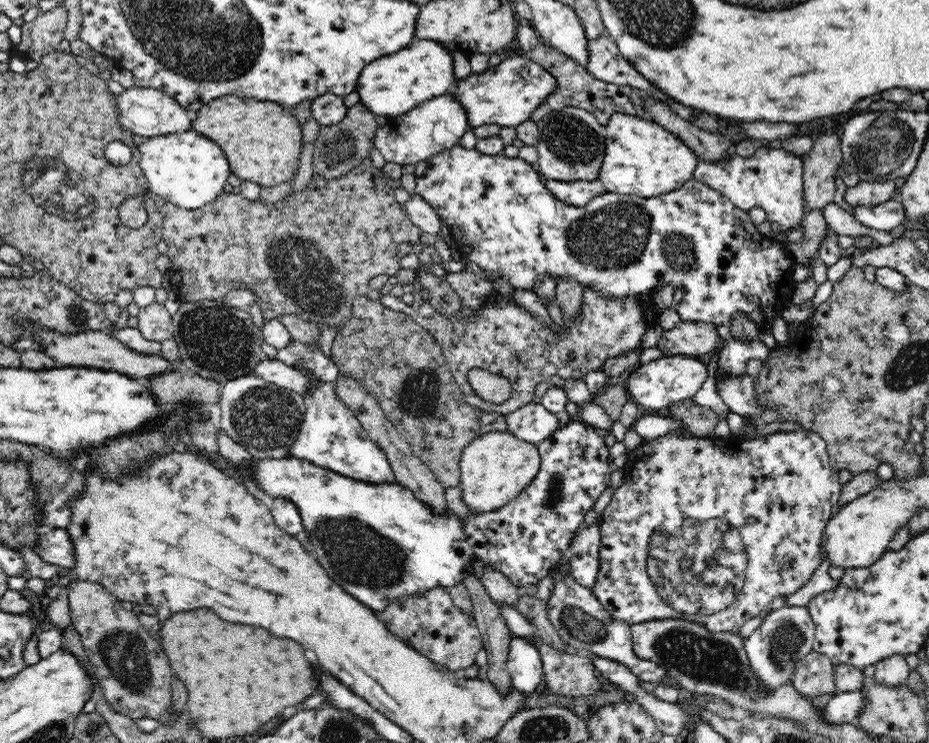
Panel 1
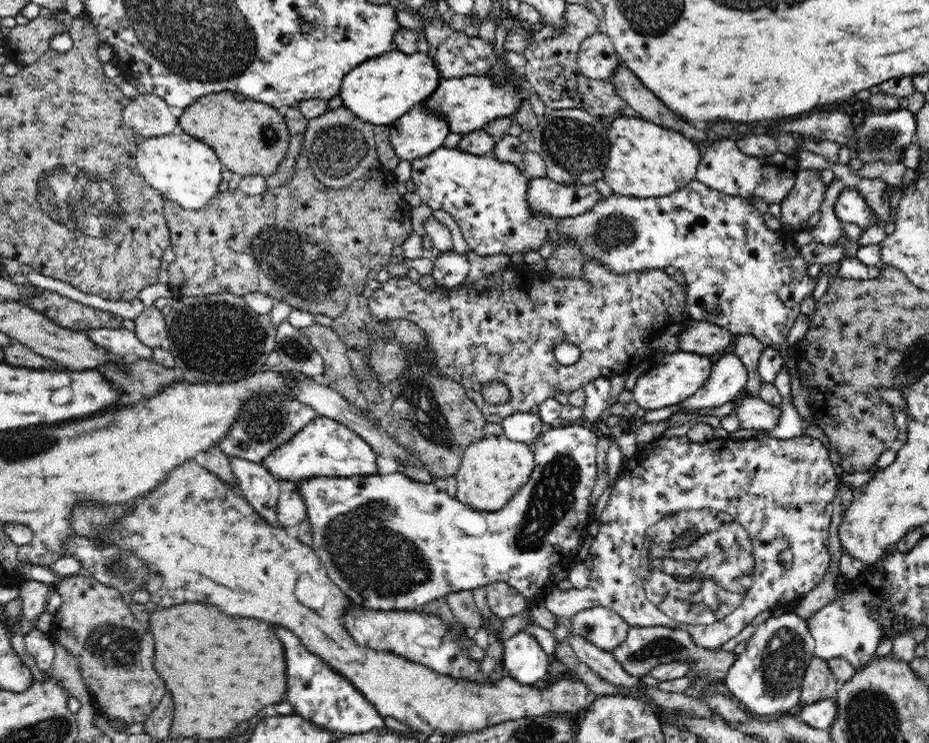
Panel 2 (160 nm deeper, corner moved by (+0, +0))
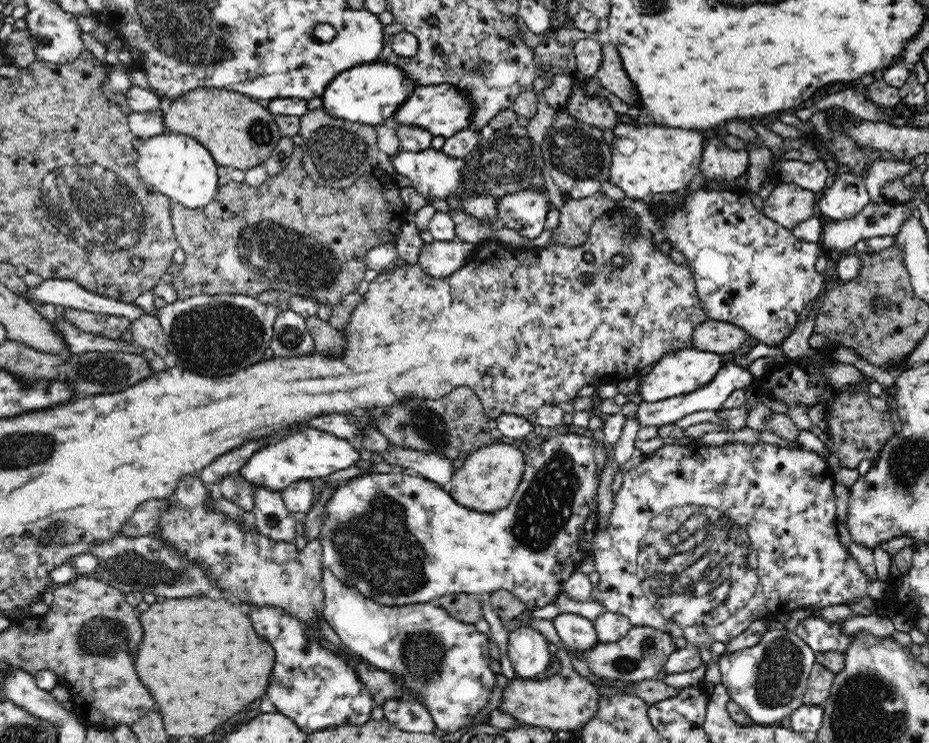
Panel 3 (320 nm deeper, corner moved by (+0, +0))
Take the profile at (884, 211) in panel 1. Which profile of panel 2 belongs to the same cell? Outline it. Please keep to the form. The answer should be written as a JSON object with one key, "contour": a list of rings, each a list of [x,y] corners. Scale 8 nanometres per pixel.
{"contour":[[[854,188],[842,190],[842,193],[838,195],[834,203],[834,211],[842,224],[852,223],[861,228],[884,224],[872,215],[867,202]]]}

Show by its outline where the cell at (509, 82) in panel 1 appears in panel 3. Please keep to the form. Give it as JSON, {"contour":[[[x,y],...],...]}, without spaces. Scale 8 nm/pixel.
{"contour":[[[449,84],[417,86],[412,94],[401,104],[400,110],[390,118],[389,123],[405,124],[425,128],[432,136],[443,136],[447,139],[461,130],[468,129],[471,123],[472,105],[465,94],[460,94]]]}

